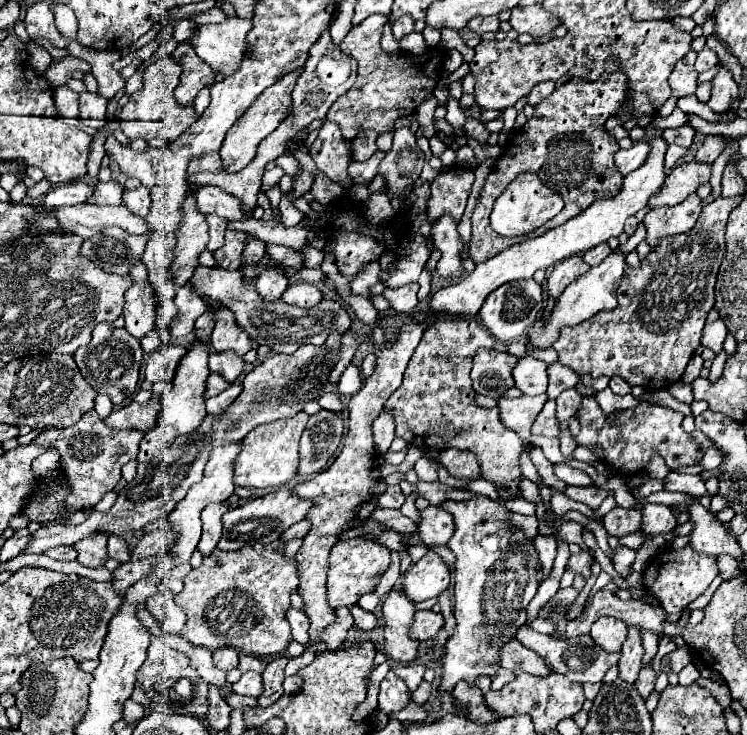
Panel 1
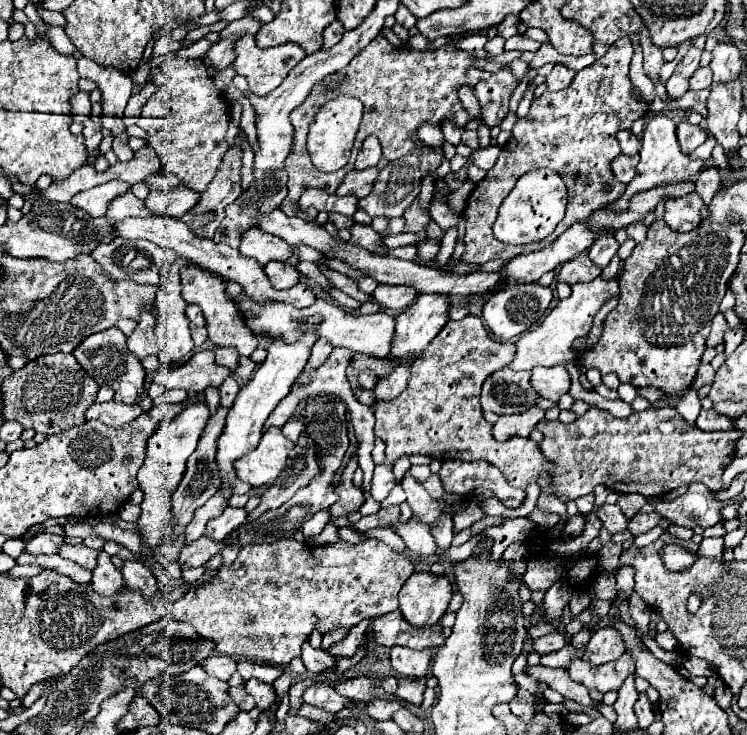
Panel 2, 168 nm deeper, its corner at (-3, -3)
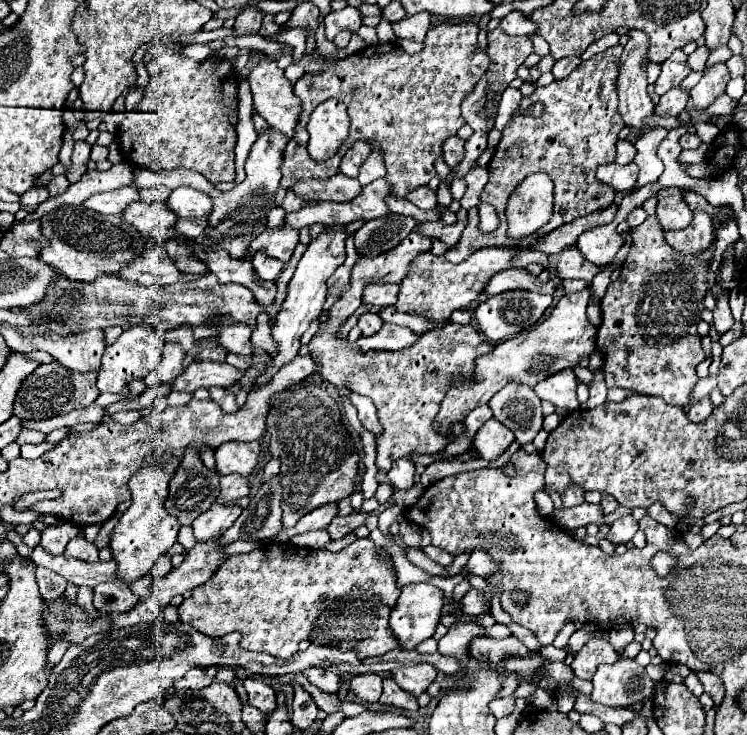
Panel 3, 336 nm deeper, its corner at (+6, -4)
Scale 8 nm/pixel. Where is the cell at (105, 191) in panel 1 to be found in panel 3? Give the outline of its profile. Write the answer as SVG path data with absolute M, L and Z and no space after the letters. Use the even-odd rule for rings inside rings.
M134 201L124 209L122 219L128 225L136 227L140 233L148 235L148 231L152 231L154 227L172 227L178 217L162 201Z

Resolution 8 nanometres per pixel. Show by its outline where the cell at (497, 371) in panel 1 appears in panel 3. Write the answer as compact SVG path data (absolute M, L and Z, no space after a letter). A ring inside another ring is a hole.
M510 381L488 401L488 407L494 411L494 419L516 433L516 441L522 445L530 443L542 429L540 397L532 387Z

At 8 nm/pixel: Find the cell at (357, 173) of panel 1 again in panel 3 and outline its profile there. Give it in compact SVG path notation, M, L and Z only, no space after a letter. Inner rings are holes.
M342 173L332 175L328 181L302 181L292 189L302 199L314 201L352 201L360 195L362 185Z

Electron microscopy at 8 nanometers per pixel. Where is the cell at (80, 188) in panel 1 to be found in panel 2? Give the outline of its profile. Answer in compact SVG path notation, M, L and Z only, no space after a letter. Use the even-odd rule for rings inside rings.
M113 180L113 182L107 182L107 184L101 184L101 186L95 186L91 190L85 190L81 194L77 194L71 204L77 206L77 208L83 208L87 210L91 216L105 216L107 212L107 206L113 198L121 196L121 194L127 194L129 192L129 184L127 182L121 182L121 180Z

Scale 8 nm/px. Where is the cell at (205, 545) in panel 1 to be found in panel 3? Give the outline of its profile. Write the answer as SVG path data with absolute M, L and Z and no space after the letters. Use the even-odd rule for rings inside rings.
M212 505L208 511L204 511L202 515L198 515L192 523L194 529L194 537L196 541L210 541L210 539L218 539L242 513L242 509L238 505Z

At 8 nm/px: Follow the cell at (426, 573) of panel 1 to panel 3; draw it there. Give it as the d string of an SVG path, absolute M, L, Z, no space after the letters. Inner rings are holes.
M428 583L404 585L390 613L390 629L404 649L414 649L420 641L432 637L442 617L444 595Z

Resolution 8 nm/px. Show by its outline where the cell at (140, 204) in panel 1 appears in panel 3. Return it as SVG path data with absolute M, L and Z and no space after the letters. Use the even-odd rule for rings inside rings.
M178 187L168 197L168 207L178 217L200 217L208 215L212 211L212 201L206 193L190 189L190 187Z

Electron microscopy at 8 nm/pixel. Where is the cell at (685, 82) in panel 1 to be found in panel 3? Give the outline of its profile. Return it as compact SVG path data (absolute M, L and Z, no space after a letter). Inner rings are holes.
M676 49L664 63L662 63L662 73L654 83L654 89L658 95L668 93L672 87L678 87L682 79L690 73L692 69L688 67L688 57L682 49Z

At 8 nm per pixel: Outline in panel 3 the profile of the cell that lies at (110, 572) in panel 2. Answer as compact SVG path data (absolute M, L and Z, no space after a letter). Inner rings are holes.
M122 581L100 583L94 587L94 607L104 613L124 613L132 609L138 601L138 595L130 591L130 587Z

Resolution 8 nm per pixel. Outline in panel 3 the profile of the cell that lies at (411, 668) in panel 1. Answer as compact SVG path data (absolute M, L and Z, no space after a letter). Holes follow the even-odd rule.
M384 679L382 689L384 691L380 695L380 703L394 705L394 707L400 707L400 709L406 709L406 711L418 711L416 697L408 695L404 689L400 689L394 679Z

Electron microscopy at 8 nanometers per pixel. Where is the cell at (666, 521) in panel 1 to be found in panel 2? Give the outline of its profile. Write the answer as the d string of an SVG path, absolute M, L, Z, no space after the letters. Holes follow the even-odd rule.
M651 512L651 514L635 514L631 520L629 520L629 526L627 530L633 534L633 536L639 536L655 526L659 526L661 522L661 516L657 512Z

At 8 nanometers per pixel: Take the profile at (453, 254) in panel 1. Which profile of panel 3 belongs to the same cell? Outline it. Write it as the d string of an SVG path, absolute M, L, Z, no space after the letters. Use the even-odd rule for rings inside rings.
M428 185L418 187L416 191L408 193L408 199L410 199L416 207L420 207L420 209L436 209L436 205L438 205L438 201L436 201L436 191L430 189Z

